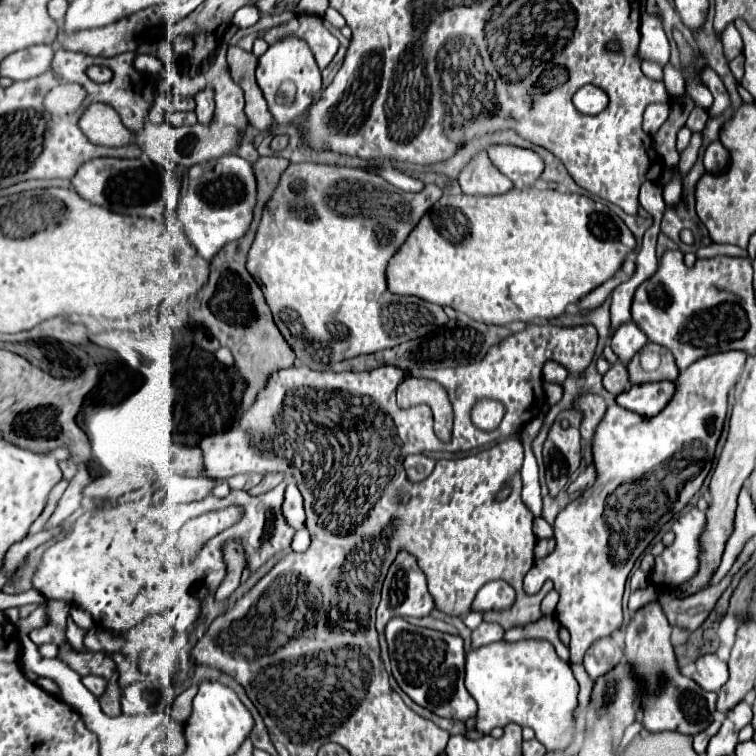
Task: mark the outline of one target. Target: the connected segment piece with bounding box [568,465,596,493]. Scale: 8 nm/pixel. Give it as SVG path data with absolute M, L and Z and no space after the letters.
M588 465L588 469L574 481L574 483L570 483L568 485L568 493L582 493L584 489L588 489L592 483L594 483L594 479L596 479L596 473L594 473L594 467L592 465Z

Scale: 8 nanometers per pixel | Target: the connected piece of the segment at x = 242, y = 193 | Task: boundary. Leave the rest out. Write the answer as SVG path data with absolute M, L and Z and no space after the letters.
M224 155L208 163L196 163L196 167L190 167L186 171L186 191L180 193L178 205L174 207L174 219L182 225L182 231L188 237L188 243L196 249L196 253L202 259L210 261L220 251L220 247L240 239L248 231L254 203L256 203L256 179L254 179L252 163L238 155Z

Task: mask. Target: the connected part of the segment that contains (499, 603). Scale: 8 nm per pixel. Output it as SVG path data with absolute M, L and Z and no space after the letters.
M492 581L486 583L476 599L474 599L474 609L476 611L490 611L490 609L506 609L514 601L514 589L508 589L504 581Z

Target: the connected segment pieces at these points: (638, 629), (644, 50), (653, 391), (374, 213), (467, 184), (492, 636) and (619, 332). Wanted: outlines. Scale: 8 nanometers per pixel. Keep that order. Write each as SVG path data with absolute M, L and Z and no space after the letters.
M658 601L640 607L626 627L628 663L632 665L634 673L646 681L648 689L644 695L642 725L646 725L648 731L678 731L684 735L698 735L714 719L716 693L702 691L702 687L698 687L692 679L680 675L670 643L670 631L672 627Z
M646 13L640 17L640 61L654 61L664 67L670 61L670 43L664 33L662 21L646 21Z
M672 381L632 385L628 391L622 391L620 395L616 395L616 403L642 417L654 417L666 407L674 391L676 391L676 385Z
M318 163L288 165L288 169L280 175L272 197L264 205L256 237L248 251L246 267L256 283L260 283L272 317L278 319L286 309L294 311L306 329L308 341L322 345L322 359L326 357L324 361L318 361L318 357L312 355L300 355L300 363L314 371L328 371L330 363L334 365L362 353L376 353L396 347L420 335L428 335L428 331L448 323L448 317L440 305L418 297L392 295L386 287L384 273L390 257L404 243L420 217L440 199L440 195L442 189L436 183L428 183L420 193L406 193L364 169Z
M480 151L458 175L462 192L469 195L498 195L514 185L492 163L485 151Z
M480 623L476 631L472 631L472 649L478 649L482 645L500 641L504 635L504 629L496 623Z
M622 323L610 337L610 347L618 355L618 359L626 365L644 345L646 345L646 335L640 331L636 323Z

